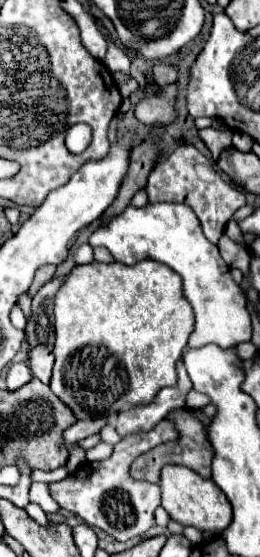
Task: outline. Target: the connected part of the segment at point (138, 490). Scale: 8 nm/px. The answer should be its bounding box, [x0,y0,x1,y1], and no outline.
[49,415,179,541]

